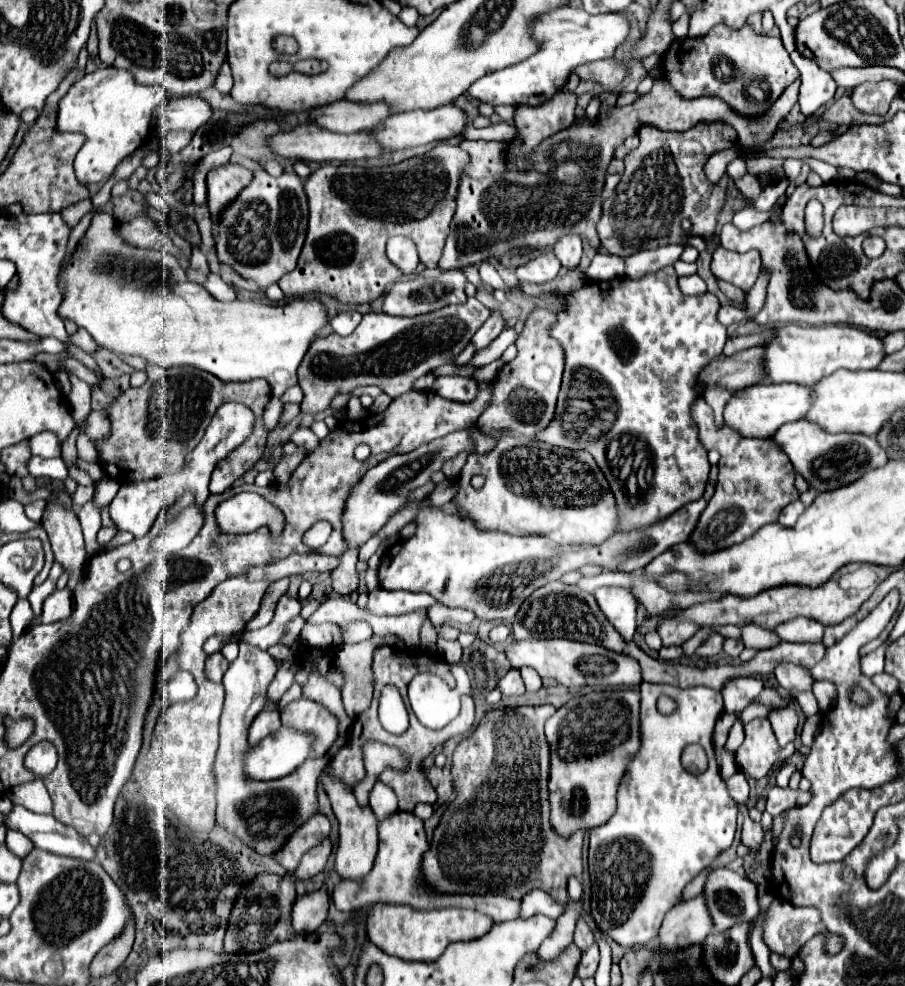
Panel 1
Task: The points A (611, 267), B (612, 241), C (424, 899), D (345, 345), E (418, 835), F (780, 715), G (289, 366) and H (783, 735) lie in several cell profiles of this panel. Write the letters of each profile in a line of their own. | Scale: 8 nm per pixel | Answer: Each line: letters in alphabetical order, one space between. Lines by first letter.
A
B
C E
D
F H
G

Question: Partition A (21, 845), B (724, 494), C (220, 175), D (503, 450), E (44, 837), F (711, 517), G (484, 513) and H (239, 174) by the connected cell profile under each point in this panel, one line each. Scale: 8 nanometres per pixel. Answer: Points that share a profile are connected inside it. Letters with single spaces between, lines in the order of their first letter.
A
B F
C H
D G
E

